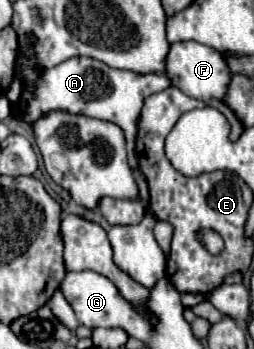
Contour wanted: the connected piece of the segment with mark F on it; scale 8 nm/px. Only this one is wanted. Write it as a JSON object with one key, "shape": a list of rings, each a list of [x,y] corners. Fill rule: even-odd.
{"shape":[[[176,42],[170,46],[166,58],[166,76],[172,80],[172,86],[180,88],[184,94],[200,100],[222,98],[230,82],[230,68],[218,50],[200,42]]]}

